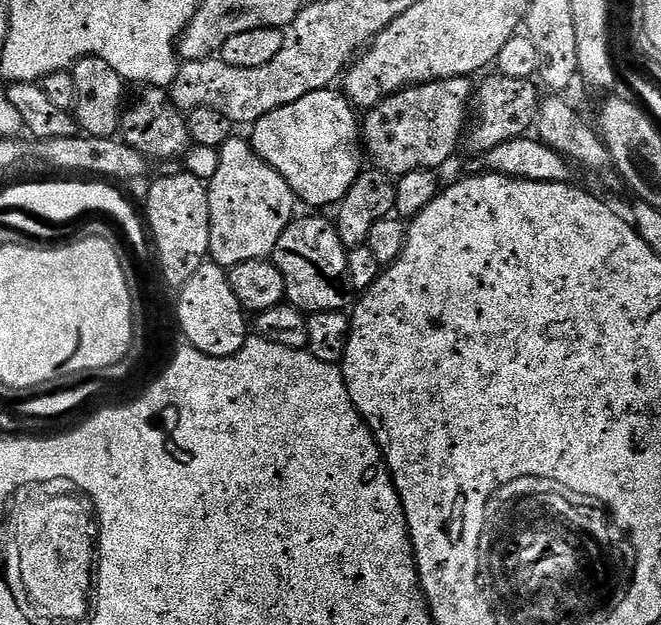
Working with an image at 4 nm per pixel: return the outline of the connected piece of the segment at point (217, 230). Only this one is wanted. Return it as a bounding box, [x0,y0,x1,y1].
[207,138,298,270]

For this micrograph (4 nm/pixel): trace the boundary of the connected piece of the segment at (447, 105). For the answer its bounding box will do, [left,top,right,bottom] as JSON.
[362,76,474,178]

